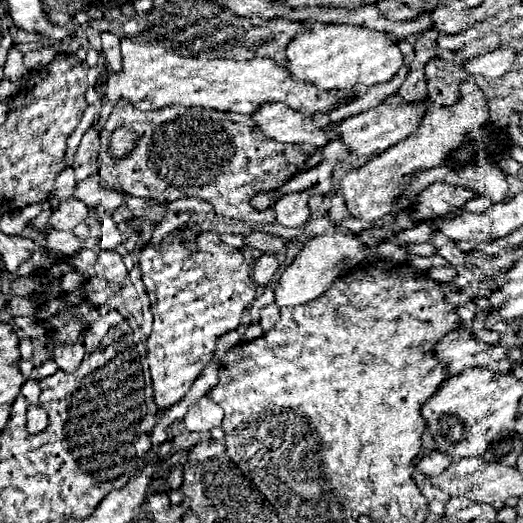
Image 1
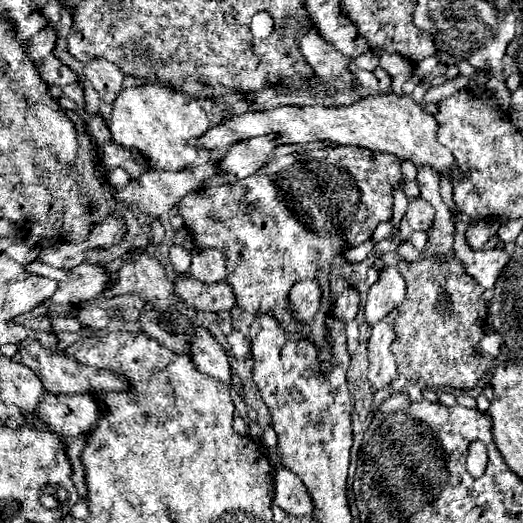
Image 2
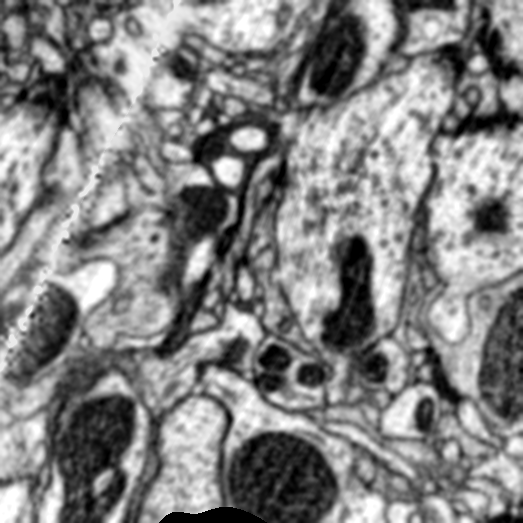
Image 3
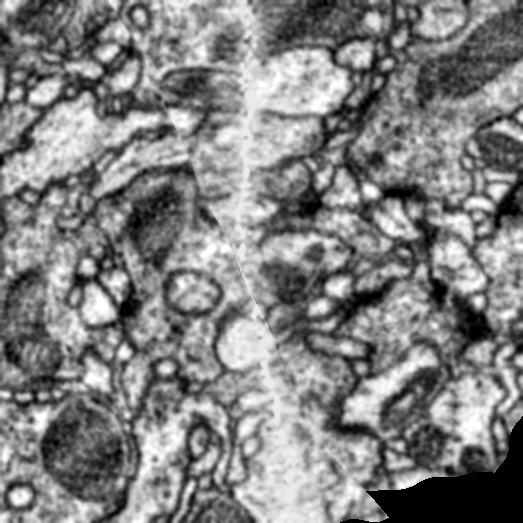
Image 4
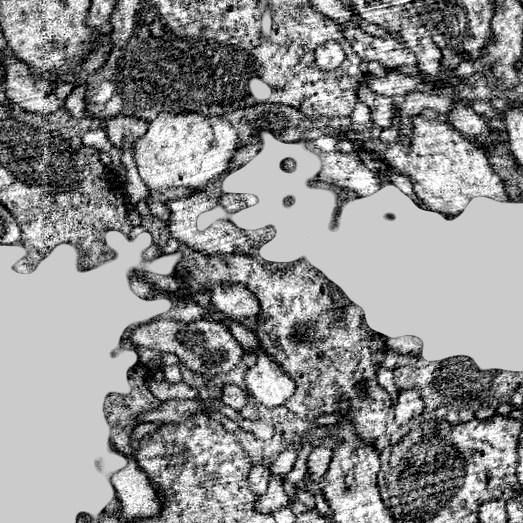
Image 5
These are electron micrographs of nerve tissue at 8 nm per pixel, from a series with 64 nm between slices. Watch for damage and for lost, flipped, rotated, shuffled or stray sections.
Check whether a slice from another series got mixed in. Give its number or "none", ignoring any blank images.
3

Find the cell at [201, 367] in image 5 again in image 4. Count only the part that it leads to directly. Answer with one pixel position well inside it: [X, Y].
[291, 265]

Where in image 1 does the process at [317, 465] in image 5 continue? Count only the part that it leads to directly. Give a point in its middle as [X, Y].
[201, 417]

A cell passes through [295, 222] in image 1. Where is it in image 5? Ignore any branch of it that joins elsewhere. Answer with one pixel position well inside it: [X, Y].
[235, 301]

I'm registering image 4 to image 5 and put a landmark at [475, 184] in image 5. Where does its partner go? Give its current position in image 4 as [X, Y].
[27, 160]

